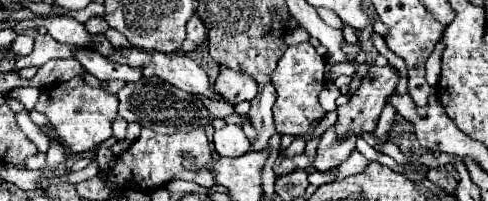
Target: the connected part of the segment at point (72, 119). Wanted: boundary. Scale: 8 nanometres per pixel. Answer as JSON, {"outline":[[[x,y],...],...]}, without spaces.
{"outline":[[[73,77],[71,81],[59,83],[55,87],[43,89],[35,109],[39,113],[45,113],[59,135],[61,143],[69,149],[73,155],[83,155],[93,151],[99,143],[107,141],[111,133],[111,121],[117,115],[117,97],[107,93],[105,89],[95,89],[83,81],[83,77]]]}

